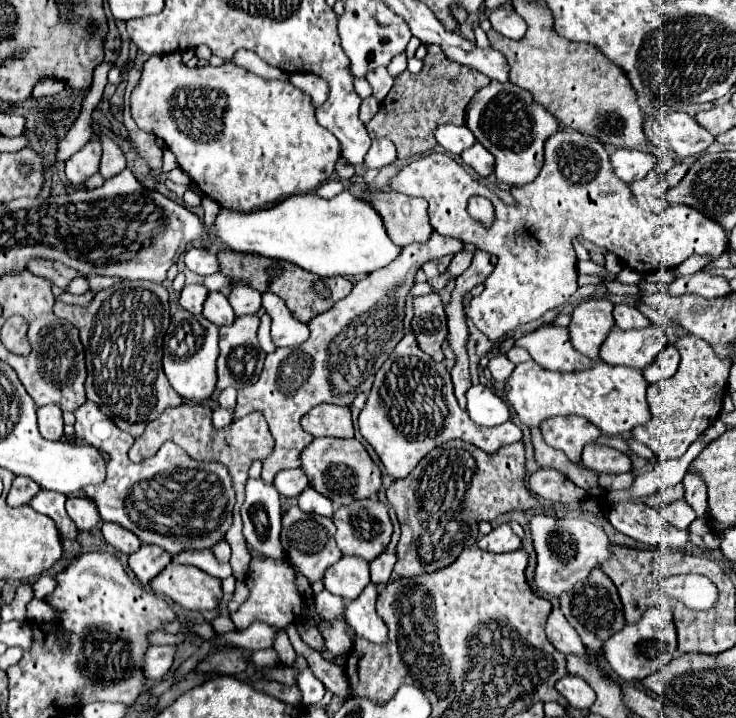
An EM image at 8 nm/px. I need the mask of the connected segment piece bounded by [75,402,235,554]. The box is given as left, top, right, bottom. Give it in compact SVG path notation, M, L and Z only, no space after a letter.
M95 402L79 406L75 416L75 436L111 456L107 462L107 478L99 486L83 488L87 498L97 502L105 522L117 522L137 534L141 542L157 544L169 554L211 548L223 538L231 526L235 504L235 492L225 466L197 462L183 448L175 446L175 442L165 442L151 460L133 464L127 456L133 446L133 436L119 430Z

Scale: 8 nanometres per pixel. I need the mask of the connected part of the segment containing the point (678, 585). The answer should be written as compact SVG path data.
M677 574L661 580L661 592L691 610L709 610L717 602L717 586L701 574Z

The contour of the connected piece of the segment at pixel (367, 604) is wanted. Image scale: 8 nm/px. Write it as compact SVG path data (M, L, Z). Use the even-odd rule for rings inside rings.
M369 584L359 598L347 604L345 620L353 628L355 636L367 638L369 642L375 644L383 644L387 642L387 626L375 612L375 598L377 598L377 588L375 584Z

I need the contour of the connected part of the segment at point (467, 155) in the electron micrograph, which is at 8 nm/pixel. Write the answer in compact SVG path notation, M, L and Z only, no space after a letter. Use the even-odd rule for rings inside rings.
M475 142L471 148L467 148L463 154L461 154L461 160L467 164L467 166L471 166L479 176L489 176L491 172L493 172L493 164L495 164L495 160L493 160L493 156L479 144L479 142Z

